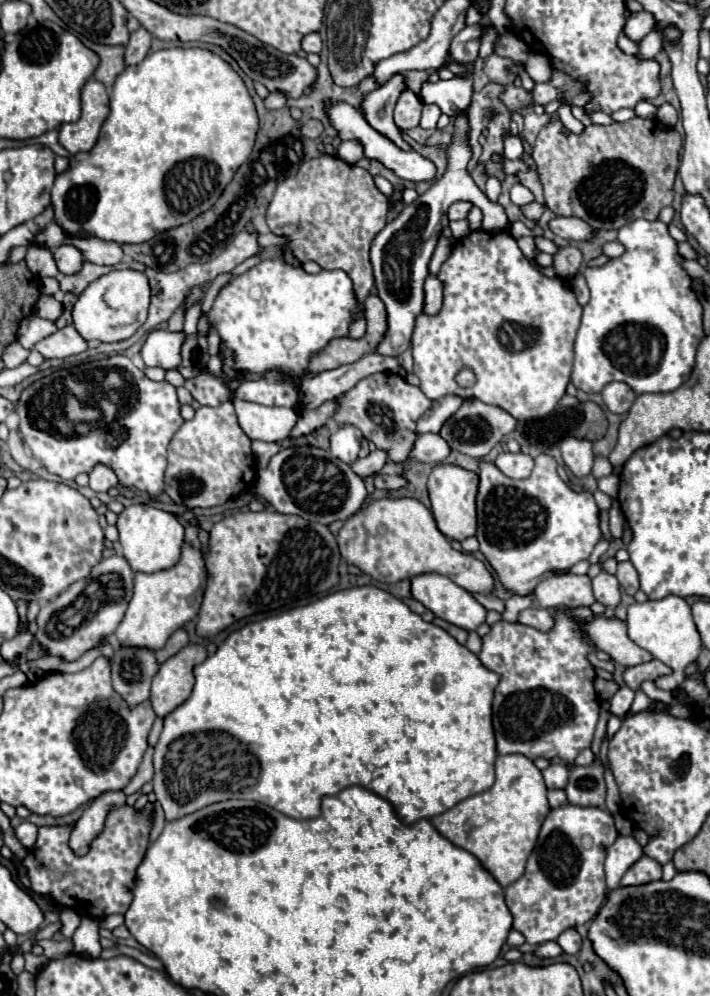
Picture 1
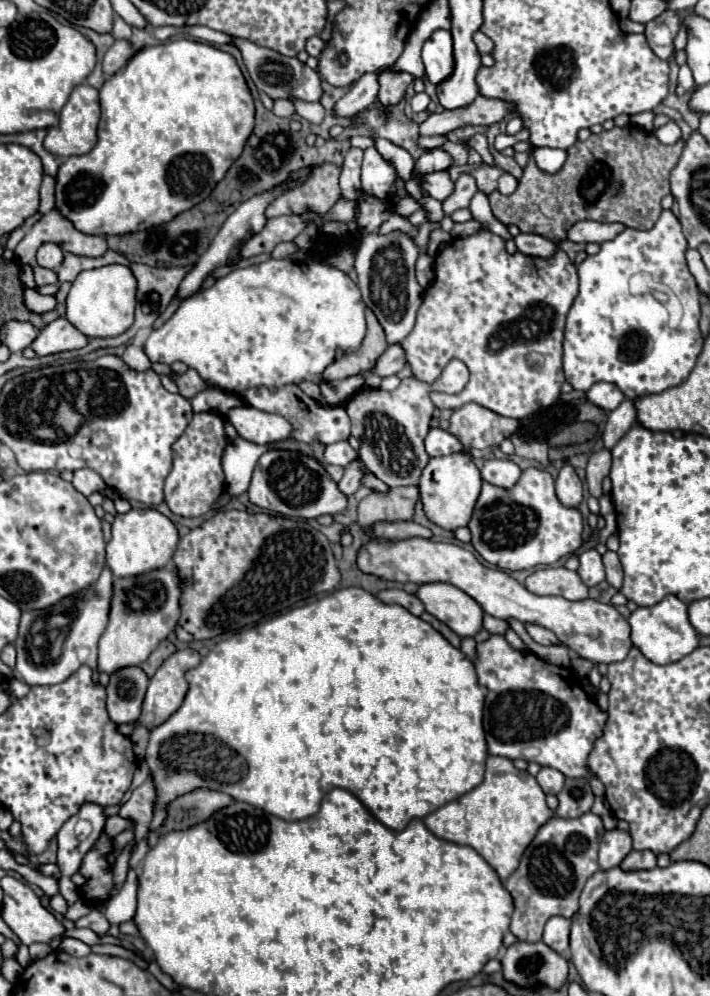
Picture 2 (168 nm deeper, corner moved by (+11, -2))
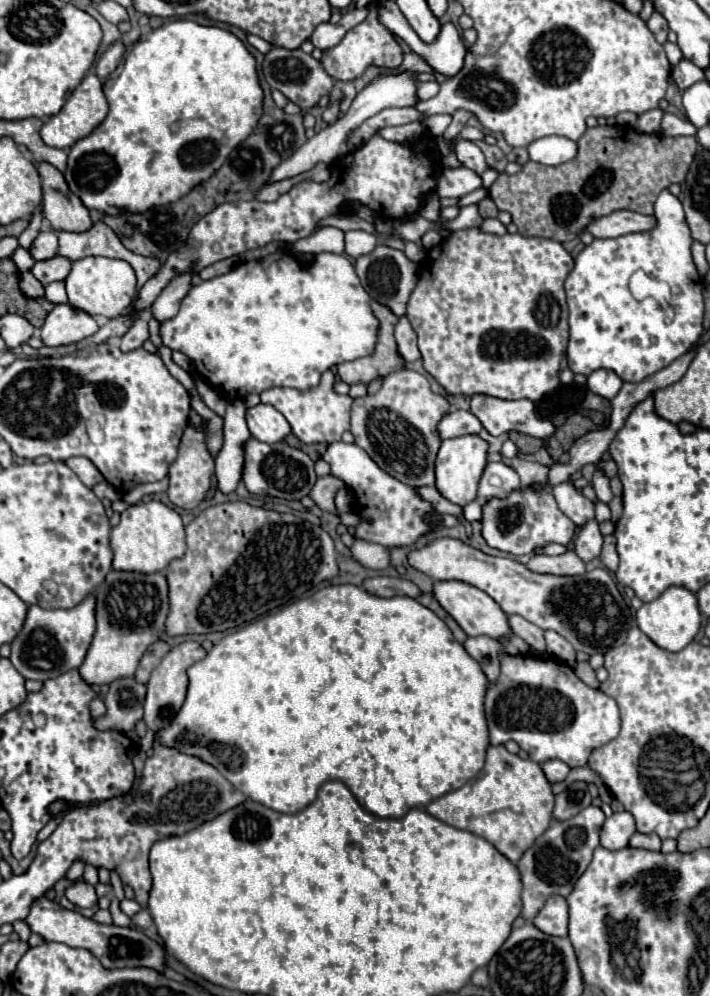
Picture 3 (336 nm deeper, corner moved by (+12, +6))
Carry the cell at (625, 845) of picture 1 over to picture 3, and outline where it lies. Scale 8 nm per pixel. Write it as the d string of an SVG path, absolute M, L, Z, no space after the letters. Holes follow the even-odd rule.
M614 812L610 818L606 818L602 830L600 830L600 844L608 850L622 850L628 846L630 836L636 832L636 824L632 814Z

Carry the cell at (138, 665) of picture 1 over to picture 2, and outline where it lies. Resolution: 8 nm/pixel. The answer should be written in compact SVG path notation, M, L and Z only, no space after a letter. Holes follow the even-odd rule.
M127 666L109 676L107 710L115 724L133 724L141 714L149 678L139 666Z

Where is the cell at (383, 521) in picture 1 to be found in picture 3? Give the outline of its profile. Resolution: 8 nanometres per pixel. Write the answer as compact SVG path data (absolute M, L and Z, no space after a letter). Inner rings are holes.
M438 538L420 550L412 550L410 564L434 580L460 580L490 594L506 614L518 614L542 630L554 630L576 650L586 654L606 654L620 646L632 628L632 614L608 570L596 568L582 576L536 574L524 564L488 556L460 540Z

